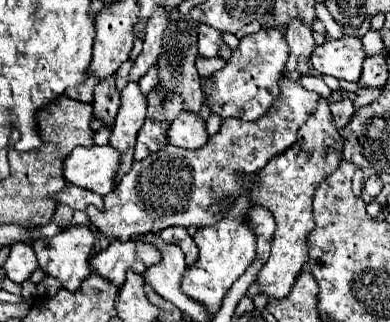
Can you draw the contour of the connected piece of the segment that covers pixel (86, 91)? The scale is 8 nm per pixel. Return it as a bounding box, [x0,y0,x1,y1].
[65,76,99,104]

